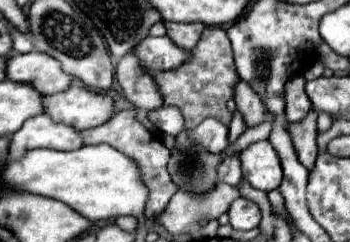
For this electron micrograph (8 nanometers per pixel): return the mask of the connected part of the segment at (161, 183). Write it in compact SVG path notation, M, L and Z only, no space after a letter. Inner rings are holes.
M122 110L116 112L106 124L98 126L98 128L90 128L82 132L82 138L86 144L110 144L116 150L122 150L124 154L128 154L134 162L138 162L144 180L148 182L150 188L150 196L148 196L148 206L146 206L146 216L152 218L152 214L156 214L156 210L164 210L166 202L170 202L172 194L176 192L174 182L170 180L168 174L168 158L170 158L170 150L164 146L164 142L158 136L154 136L152 132L146 130L146 126L142 122L136 120L136 110Z

